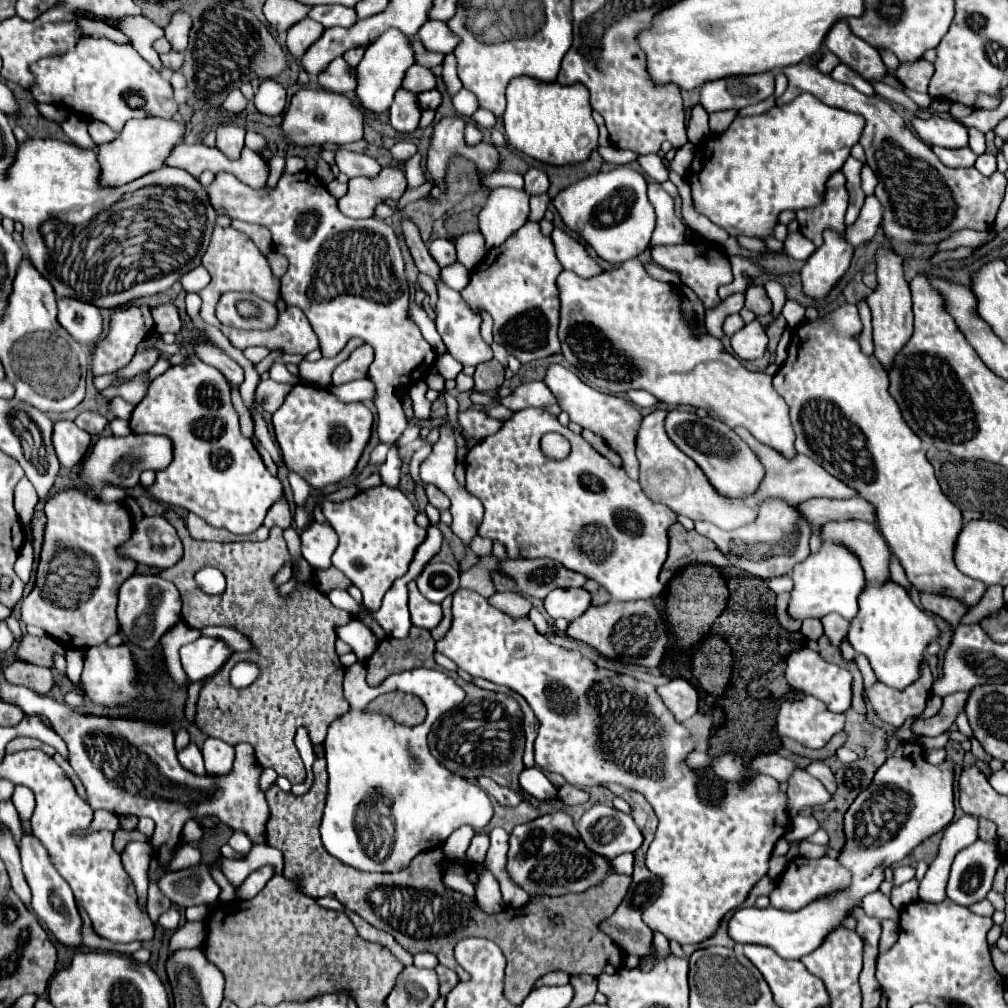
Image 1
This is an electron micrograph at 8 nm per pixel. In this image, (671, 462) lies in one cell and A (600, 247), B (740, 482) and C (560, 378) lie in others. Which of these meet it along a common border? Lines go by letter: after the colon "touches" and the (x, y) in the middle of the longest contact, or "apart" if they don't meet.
A: apart
B: touches (697, 465)
C: touches (635, 448)

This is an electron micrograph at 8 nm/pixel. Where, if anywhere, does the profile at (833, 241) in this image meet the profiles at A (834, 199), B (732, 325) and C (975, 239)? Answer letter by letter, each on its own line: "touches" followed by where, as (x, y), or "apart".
A: touches (831, 230)
B: apart
C: apart

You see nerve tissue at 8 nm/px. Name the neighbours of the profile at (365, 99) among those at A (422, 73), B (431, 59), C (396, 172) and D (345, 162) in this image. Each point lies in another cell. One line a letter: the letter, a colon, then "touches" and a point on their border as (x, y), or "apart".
A: touches (404, 74)
B: touches (412, 50)
C: apart
D: apart

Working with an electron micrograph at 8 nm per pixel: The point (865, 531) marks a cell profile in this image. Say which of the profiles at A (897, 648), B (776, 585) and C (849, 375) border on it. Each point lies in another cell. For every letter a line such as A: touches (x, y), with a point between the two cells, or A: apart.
A: touches (877, 581)
B: apart
C: touches (886, 543)

